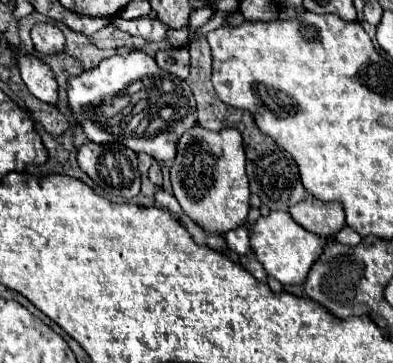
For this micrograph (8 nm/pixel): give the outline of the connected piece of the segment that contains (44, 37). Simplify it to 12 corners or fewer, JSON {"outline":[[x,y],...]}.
{"outline":[[53,23],[31,27],[33,49],[57,55],[65,37]]}

